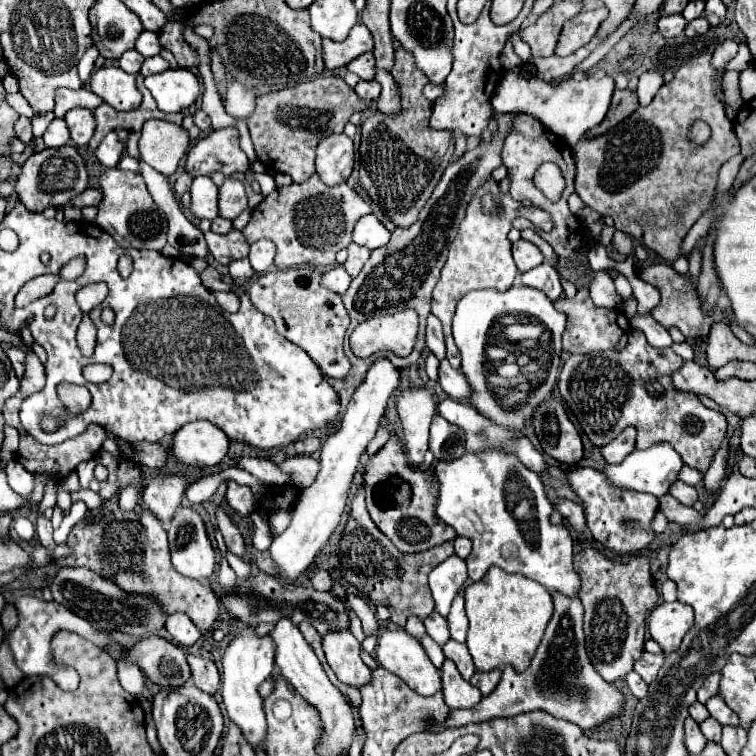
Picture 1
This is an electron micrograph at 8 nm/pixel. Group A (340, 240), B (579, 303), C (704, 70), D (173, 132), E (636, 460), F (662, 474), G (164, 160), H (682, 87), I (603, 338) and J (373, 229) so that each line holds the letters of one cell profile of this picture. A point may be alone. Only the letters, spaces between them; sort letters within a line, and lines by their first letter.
A
B I
C H
D G
E F
J

